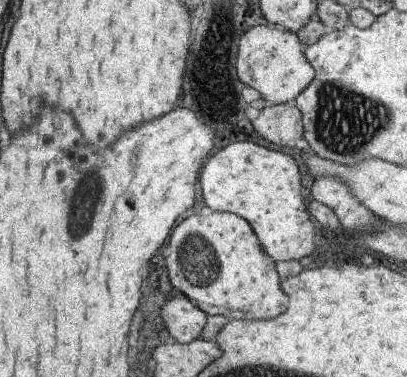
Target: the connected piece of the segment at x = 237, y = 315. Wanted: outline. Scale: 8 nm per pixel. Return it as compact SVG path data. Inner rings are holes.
M230 212L190 215L170 231L167 247L170 253L166 257L166 269L172 287L206 315L223 315L228 319L269 320L287 308L289 299L281 290L275 262L261 248L249 223L241 217Z

